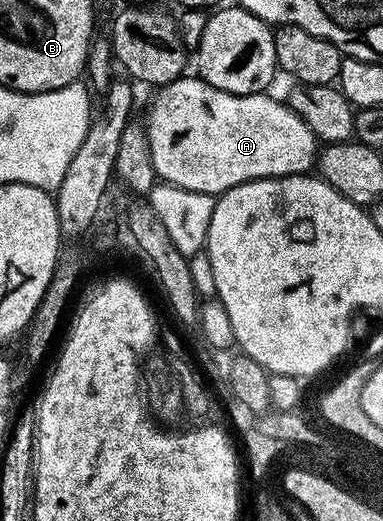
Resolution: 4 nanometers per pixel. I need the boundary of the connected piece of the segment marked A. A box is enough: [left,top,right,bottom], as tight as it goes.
[148,75,318,194]

